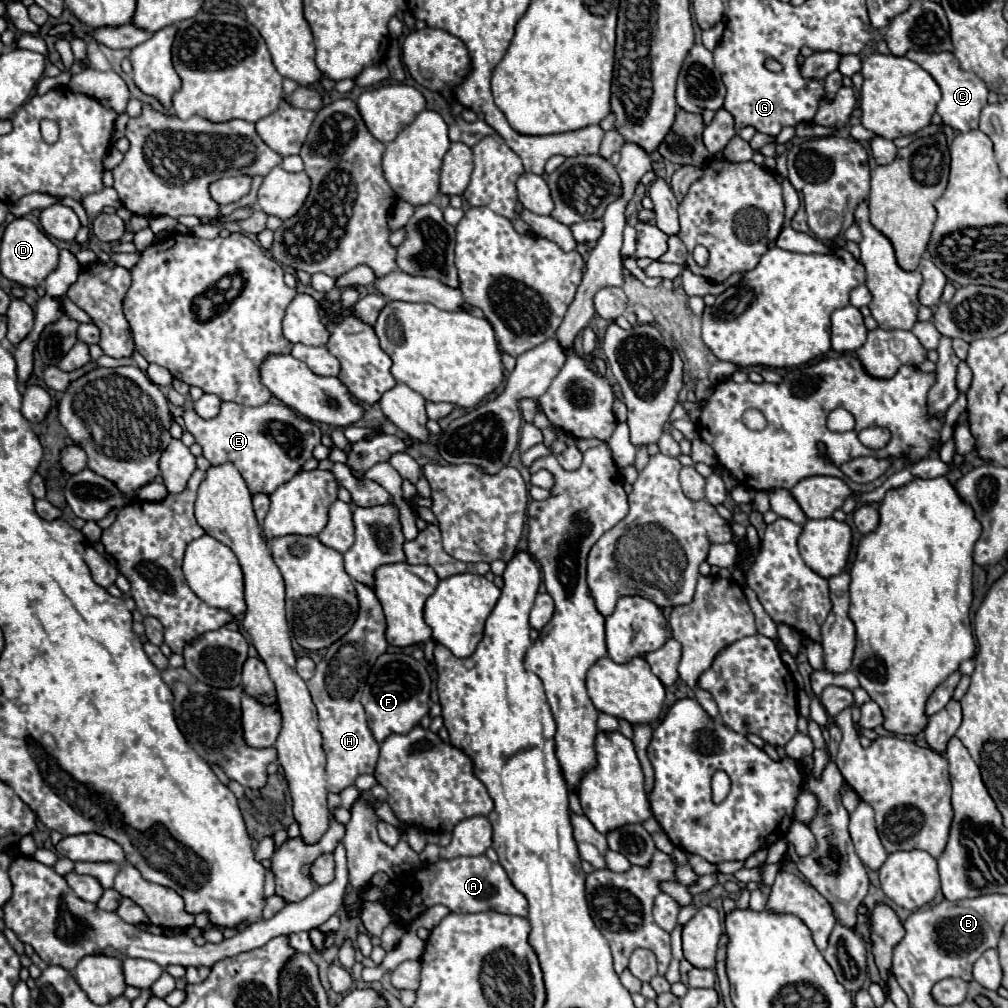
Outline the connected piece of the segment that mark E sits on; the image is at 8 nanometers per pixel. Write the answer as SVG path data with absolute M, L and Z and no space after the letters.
M224 402L220 414L212 420L202 420L194 410L186 410L184 422L186 422L186 430L204 448L204 458L212 466L232 462L238 468L238 472L242 474L242 478L246 480L252 496L258 494L258 492L266 492L270 496L278 486L292 480L302 470L304 462L312 458L312 450L320 444L320 436L322 436L320 428L314 422L310 422L308 418L298 416L286 404L270 404L270 402L262 404L262 406L256 406L256 408L242 406L242 404L236 404L236 402Z

